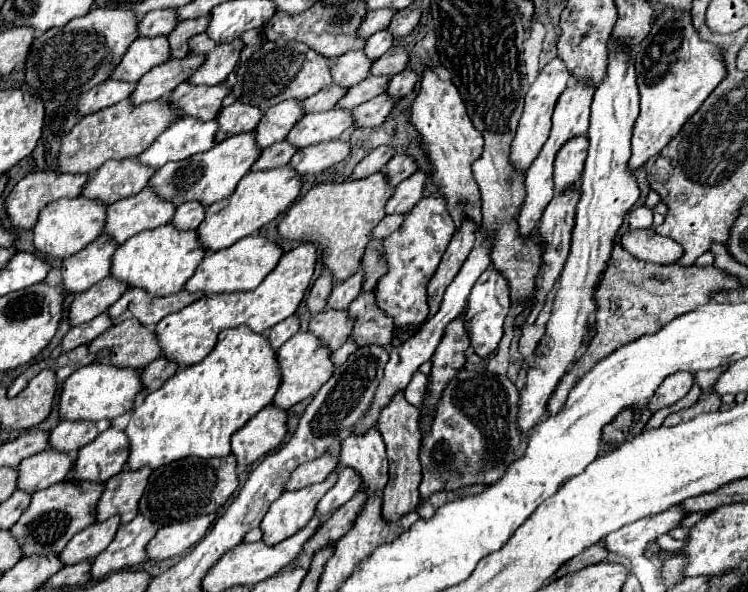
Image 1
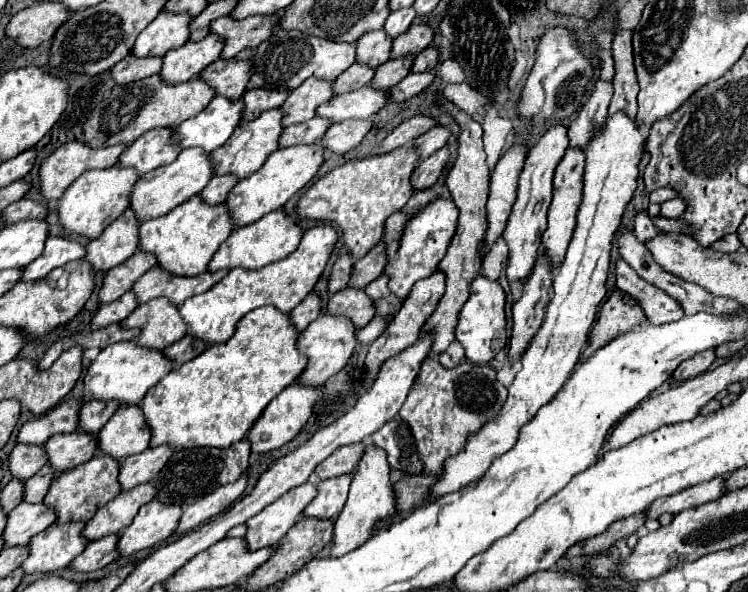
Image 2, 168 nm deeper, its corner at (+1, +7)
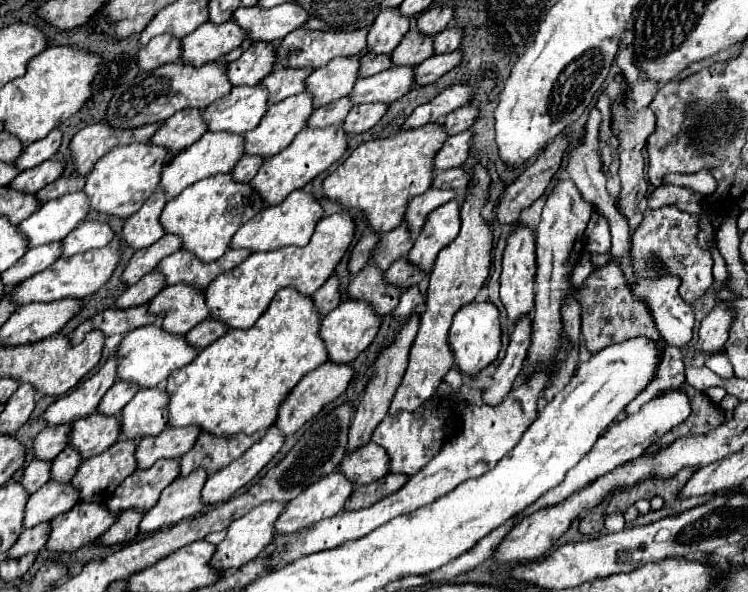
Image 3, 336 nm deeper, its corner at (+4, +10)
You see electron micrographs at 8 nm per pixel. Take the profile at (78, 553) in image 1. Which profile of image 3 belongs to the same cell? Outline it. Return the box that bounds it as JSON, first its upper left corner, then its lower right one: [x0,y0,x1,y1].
[108,459,178,515]

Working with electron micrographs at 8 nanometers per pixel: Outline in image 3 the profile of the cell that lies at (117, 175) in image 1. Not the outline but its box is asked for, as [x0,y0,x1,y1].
[150,113,206,155]

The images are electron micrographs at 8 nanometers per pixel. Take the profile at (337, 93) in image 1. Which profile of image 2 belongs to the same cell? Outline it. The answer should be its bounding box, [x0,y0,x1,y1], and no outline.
[333,62,375,94]

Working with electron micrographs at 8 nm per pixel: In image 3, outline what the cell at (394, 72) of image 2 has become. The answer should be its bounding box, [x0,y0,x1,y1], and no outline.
[392,25,434,67]

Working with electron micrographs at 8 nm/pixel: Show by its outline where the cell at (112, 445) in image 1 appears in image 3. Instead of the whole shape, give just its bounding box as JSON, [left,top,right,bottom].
[120,389,166,441]

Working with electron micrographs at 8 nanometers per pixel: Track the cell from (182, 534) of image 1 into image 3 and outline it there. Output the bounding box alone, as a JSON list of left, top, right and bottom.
[200,427,284,507]

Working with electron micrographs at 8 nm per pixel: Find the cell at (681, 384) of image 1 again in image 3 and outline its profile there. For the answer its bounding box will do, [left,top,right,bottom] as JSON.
[696,301,732,355]

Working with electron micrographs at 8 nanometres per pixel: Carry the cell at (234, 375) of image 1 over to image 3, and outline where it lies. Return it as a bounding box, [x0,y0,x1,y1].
[166,287,326,437]

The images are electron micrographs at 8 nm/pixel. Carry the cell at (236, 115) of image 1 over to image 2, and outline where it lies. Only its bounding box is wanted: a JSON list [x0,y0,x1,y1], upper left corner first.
[243,88,289,122]

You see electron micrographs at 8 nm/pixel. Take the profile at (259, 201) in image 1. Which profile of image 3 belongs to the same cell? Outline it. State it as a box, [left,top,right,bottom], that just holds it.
[250,127,346,205]

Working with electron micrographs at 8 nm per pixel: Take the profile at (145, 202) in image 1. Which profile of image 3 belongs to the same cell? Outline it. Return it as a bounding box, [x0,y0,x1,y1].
[158,133,242,197]

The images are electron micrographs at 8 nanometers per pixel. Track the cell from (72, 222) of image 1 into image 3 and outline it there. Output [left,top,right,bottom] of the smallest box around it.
[84,143,168,219]

